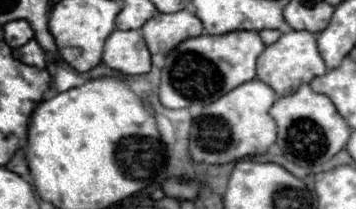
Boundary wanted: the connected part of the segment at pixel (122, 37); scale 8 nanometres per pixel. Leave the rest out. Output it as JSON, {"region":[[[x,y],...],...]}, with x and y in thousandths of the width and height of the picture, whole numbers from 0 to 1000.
{"region":[[[323,139],[295,196],[289,301],[351,359],[402,359],[424,340],[424,263],[390,148]]]}

